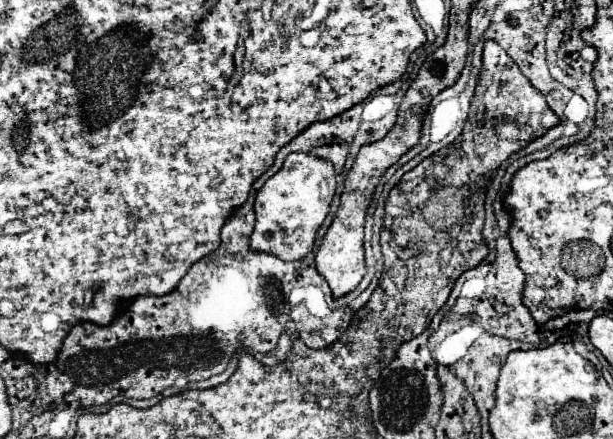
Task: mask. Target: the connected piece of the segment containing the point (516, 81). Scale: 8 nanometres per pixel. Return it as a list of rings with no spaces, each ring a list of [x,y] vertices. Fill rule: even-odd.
[[[494,41],[484,43],[484,65],[476,83],[472,97],[468,121],[464,133],[458,137],[456,145],[470,141],[470,213],[484,213],[486,187],[492,181],[494,171],[502,161],[506,161],[514,151],[526,147],[530,141],[542,137],[548,129],[558,125],[558,117],[546,105],[542,93],[538,93],[530,81],[520,73],[518,65],[508,57],[508,53]],[[502,121],[516,121],[520,135],[516,139],[500,139],[494,133]]]

